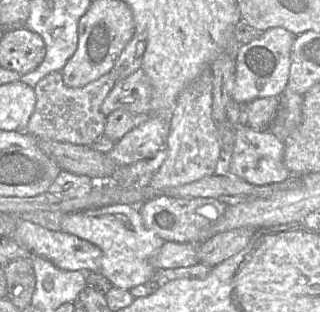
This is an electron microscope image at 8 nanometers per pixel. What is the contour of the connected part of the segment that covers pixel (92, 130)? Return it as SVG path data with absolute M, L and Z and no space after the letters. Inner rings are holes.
M114 67L107 74L83 87L67 86L59 71L47 74L33 88L36 94L36 105L26 131L38 139L91 145L104 135L107 116L102 113L101 105L115 84Z

